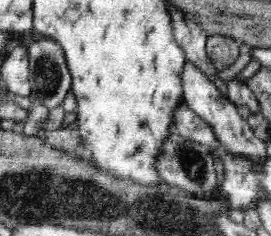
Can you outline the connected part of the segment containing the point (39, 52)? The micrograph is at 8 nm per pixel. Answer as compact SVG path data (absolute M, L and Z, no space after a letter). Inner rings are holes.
M45 36L34 38L27 51L31 102L49 110L63 106L72 84L64 47L54 37Z

